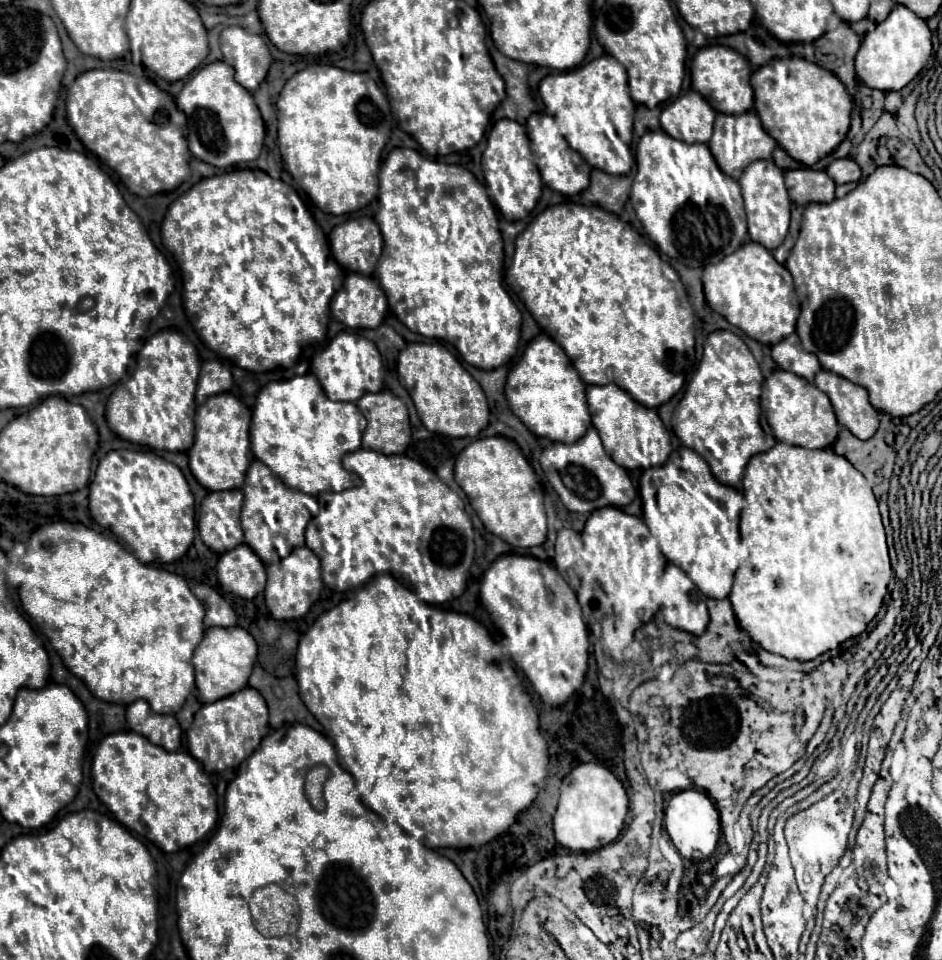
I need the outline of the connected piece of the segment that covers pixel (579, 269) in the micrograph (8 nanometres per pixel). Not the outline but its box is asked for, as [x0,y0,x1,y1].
[505,202,695,408]

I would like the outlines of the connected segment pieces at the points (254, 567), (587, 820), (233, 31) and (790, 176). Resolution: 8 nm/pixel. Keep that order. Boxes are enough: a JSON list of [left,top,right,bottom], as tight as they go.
[[216,544,265,600],[553,764,629,852],[221,26,271,92],[785,170,835,206]]

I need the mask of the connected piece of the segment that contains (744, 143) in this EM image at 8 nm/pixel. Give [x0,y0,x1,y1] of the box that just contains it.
[707,112,777,180]

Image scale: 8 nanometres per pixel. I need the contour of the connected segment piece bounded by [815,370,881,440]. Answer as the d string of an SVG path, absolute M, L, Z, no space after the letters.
M827 370L815 376L815 386L829 396L837 422L859 440L869 440L877 432L881 412L871 406L865 388Z

